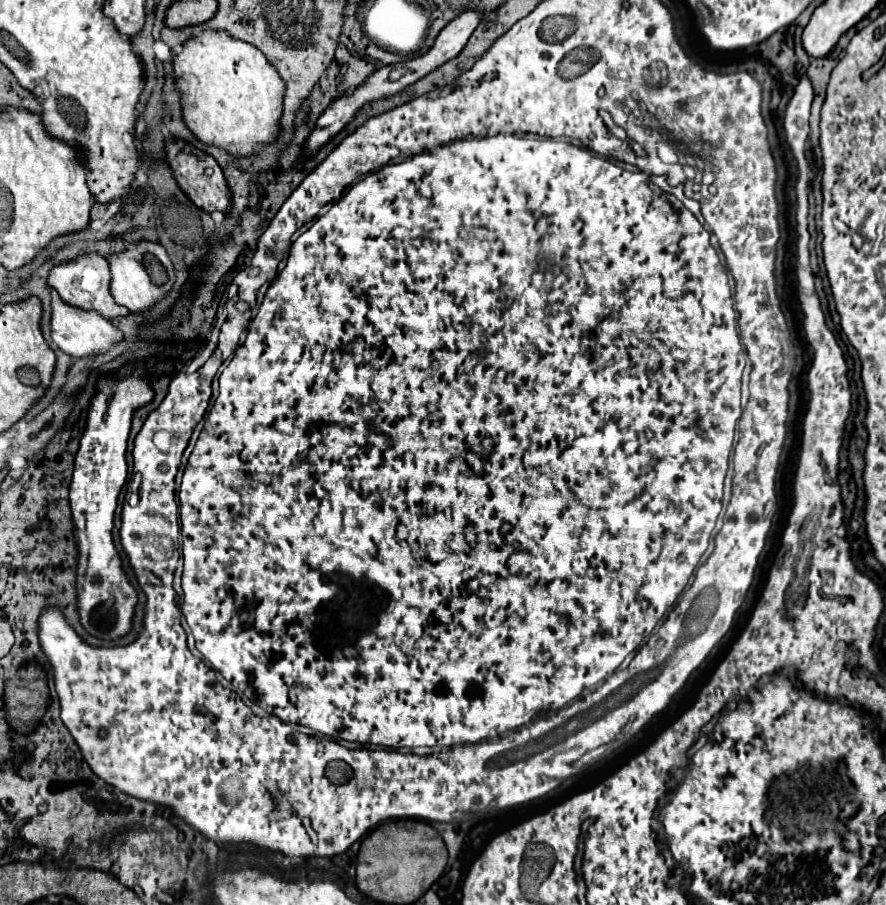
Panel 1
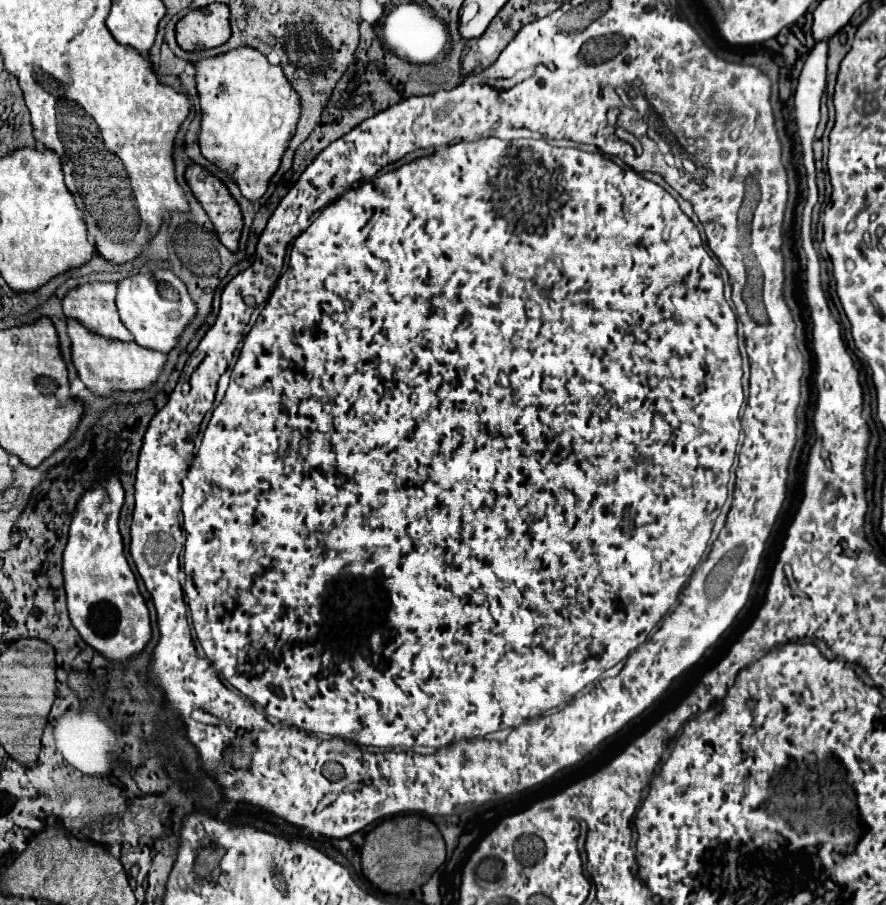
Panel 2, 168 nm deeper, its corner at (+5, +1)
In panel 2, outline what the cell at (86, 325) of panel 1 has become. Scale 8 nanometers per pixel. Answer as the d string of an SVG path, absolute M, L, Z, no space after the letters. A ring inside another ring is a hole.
M68 318L68 336L72 342L72 362L78 370L80 380L98 396L110 394L112 390L142 390L148 388L160 374L166 356L162 352L142 348L136 342L120 342L110 340L106 336L98 336L96 332L88 330L82 322Z

